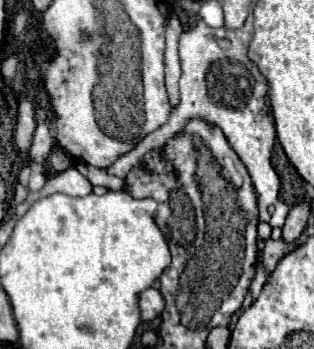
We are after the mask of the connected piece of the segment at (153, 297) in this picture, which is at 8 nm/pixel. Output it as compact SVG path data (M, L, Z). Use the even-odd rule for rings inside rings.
M148 288L148 290L140 292L138 304L140 304L140 314L142 314L142 320L144 320L144 322L154 320L154 318L160 316L160 312L164 310L162 294L160 294L156 288Z

